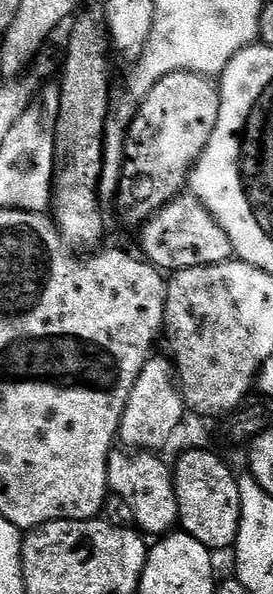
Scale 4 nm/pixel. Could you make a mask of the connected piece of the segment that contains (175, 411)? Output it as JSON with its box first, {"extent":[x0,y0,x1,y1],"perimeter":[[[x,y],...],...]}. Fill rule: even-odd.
{"extent":[124,355,188,444],"perimeter":[[[157,355],[148,357],[134,387],[129,391],[125,403],[124,426],[130,431],[131,444],[164,442],[177,431],[188,412],[181,386],[174,380],[175,366],[167,359]]]}

